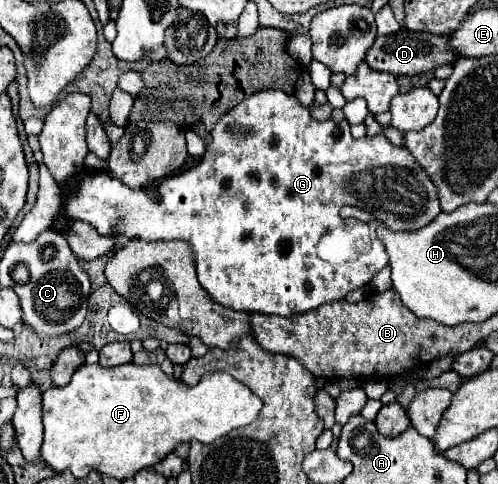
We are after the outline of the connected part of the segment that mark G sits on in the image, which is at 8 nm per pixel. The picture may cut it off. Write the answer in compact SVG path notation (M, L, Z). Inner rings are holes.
M276 89L258 91L252 97L246 97L244 101L240 101L240 105L232 107L210 131L210 141L208 141L208 147L206 147L202 161L196 167L182 171L182 175L176 173L176 175L164 179L156 189L140 189L140 191L132 191L124 183L108 177L108 173L104 173L104 171L96 173L96 175L84 175L78 181L78 185L66 193L64 209L66 209L66 215L70 219L84 221L84 223L92 225L102 235L112 235L112 225L118 225L120 233L128 239L132 239L132 237L140 237L144 241L186 239L194 249L198 281L216 303L232 307L236 311L252 311L252 313L256 311L256 313L280 315L280 317L290 317L292 313L306 313L306 311L316 309L324 303L330 303L334 299L344 299L352 289L366 285L374 277L376 271L386 267L388 265L388 253L386 253L384 243L380 241L380 237L376 233L378 225L386 225L392 231L418 231L420 227L428 225L442 211L440 201L438 201L438 193L436 193L436 185L432 185L432 179L428 177L428 173L424 173L424 169L412 157L412 153L408 153L408 149L392 145L382 133L376 137L362 137L356 141L354 137L350 137L350 123L346 119L340 123L334 123L332 119L314 121L310 117L308 109L302 107L294 95L286 95L284 91L276 91ZM344 205L358 207L358 209L370 213L372 219L368 223L358 221L358 219L348 223L340 217L340 209Z

